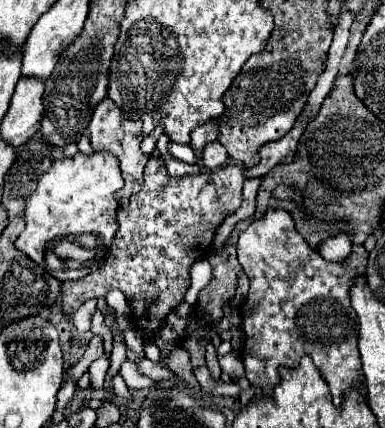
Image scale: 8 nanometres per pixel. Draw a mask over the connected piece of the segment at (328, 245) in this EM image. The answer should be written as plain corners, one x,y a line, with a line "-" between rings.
342,233
323,241
319,247
319,253
328,261
338,262
350,254
351,248
348,235

